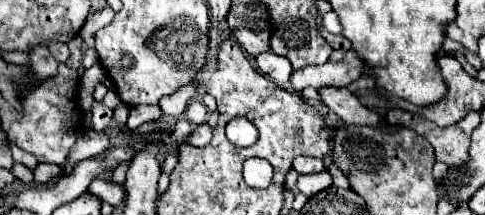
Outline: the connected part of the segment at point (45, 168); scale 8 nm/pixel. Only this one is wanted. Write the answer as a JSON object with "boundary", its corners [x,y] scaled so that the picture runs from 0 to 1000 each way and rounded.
{"boundary":[[[82,758],[70,805],[70,851],[89,860],[115,842],[115,828],[132,809],[132,791],[126,772],[101,758]]]}

